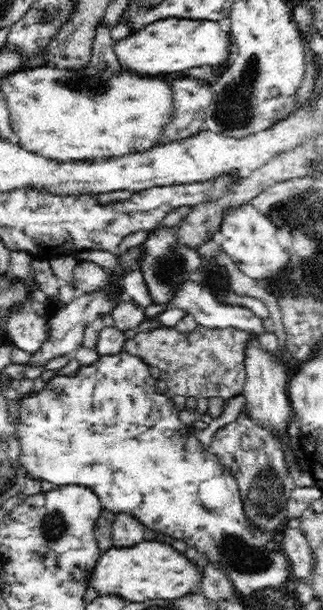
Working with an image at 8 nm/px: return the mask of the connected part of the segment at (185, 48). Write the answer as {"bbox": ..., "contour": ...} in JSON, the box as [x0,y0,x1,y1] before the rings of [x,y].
{"bbox":[112,18,232,78],"contour":[[[167,18],[145,25],[137,31],[132,31],[125,39],[115,41],[112,50],[115,56],[117,56],[119,63],[127,71],[141,76],[157,78],[169,75],[169,73],[186,75],[186,72],[191,67],[202,65],[210,65],[217,68],[218,65],[227,61],[231,47],[232,38],[225,24],[211,20]]]}

